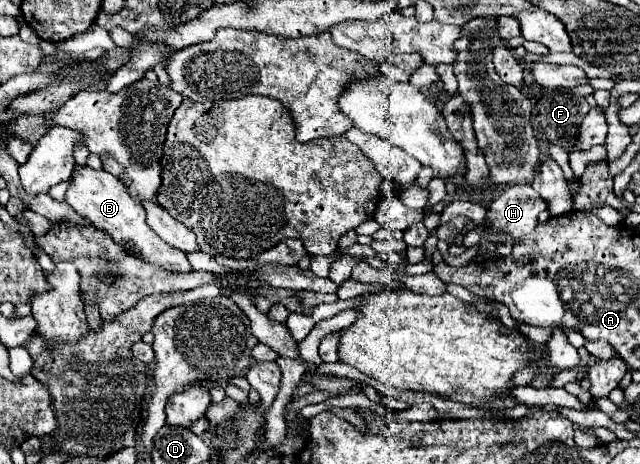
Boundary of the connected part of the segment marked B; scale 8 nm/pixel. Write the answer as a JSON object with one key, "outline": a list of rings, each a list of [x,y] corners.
{"outline":[[[75,167],[71,187],[65,195],[65,201],[81,215],[85,217],[95,229],[109,235],[117,245],[121,245],[129,255],[137,257],[143,263],[159,265],[163,269],[173,269],[181,273],[189,273],[191,265],[187,261],[187,255],[179,249],[173,249],[169,243],[165,243],[145,221],[145,209],[139,201],[133,201],[127,193],[127,187],[113,177],[107,171],[95,171],[91,167]]]}

